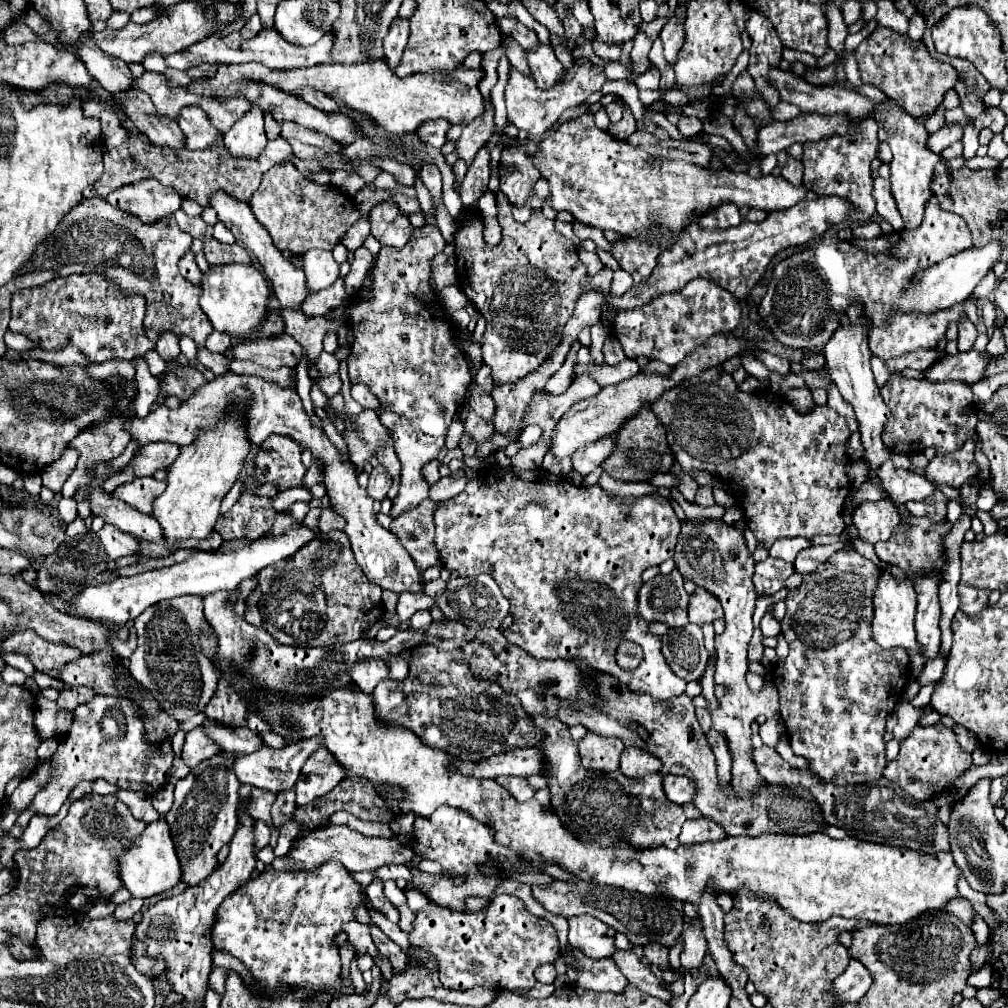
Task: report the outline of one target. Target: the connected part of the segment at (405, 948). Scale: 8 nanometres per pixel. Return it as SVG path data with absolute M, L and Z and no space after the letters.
M370 909L368 912L372 921L401 948L402 952L409 954L408 935L400 930L398 924L392 923L384 914L375 909Z

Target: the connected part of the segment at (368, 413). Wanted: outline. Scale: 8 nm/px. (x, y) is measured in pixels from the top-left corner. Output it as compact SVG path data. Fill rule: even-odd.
M363 410L357 418L355 424L359 426L359 434L355 432L345 432L345 440L349 446L351 462L355 466L355 472L361 474L369 458L385 444L389 444L389 430L381 426L379 416L375 410Z

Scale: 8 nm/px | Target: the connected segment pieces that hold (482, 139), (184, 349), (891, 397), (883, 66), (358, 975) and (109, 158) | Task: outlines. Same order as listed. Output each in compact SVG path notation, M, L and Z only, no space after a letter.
M487 96L485 114L481 114L481 118L475 118L469 126L465 126L461 138L457 140L459 158L463 158L467 164L471 164L475 154L493 136L493 132L495 132L495 106L491 102L491 96Z
M187 336L179 337L179 346L181 346L181 354L189 360L189 362L195 362L197 358L198 347L191 338Z
M895 380L881 388L881 396L891 410L891 416L883 430L883 442L893 454L915 454L923 452L925 448L935 448L937 454L949 454L959 450L963 442L977 440L977 432L967 422L977 422L977 414L969 414L967 408L977 402L977 396L971 392L971 384L965 382L931 382L931 380Z
M877 26L853 52L861 80L883 90L897 100L911 116L931 114L943 102L943 94L955 86L957 72L951 64L933 58L923 42L913 42L909 36L897 34L885 26Z
M355 953L354 958L351 962L350 975L352 983L355 987L355 993L362 994L367 988L367 985L363 980L362 972L357 967L357 956L358 954Z
M131 136L131 140L119 148L111 148L105 152L103 162L105 162L105 172L103 176L95 182L97 188L97 196L105 198L105 194L109 194L111 190L123 186L123 184L131 184L131 182L139 182L143 178L157 178L161 180L165 186L173 186L183 198L191 198L195 200L199 206L207 206L209 204L209 196L223 188L225 192L229 192L231 196L239 198L239 200L249 200L251 194L257 190L257 186L261 184L261 176L277 162L283 160L291 160L297 170L303 176L311 176L311 174L323 174L327 172L321 162L317 158L313 160L299 160L291 154L291 148L285 146L283 138L275 138L269 140L265 150L261 152L259 158L255 160L235 160L229 150L217 142L205 150L183 150L177 156L181 158L181 162L173 162L173 150L169 148L161 148L161 146L153 146L149 140L139 138L139 136Z

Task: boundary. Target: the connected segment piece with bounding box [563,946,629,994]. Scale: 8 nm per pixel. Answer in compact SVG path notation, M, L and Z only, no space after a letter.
M571 948L569 956L563 956L567 962L567 976L573 984L595 990L595 992L613 992L619 994L629 986L629 980L619 972L615 962L611 958L605 960L593 960L585 956L581 950Z

